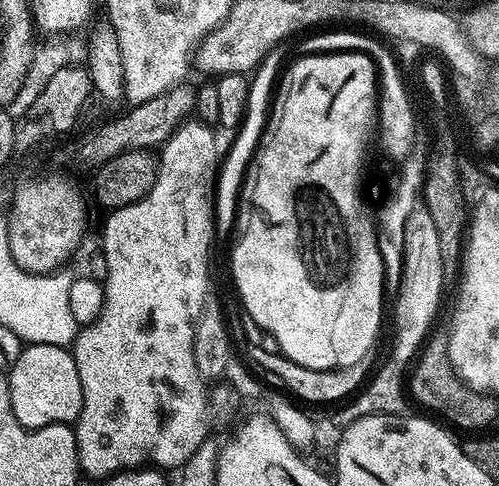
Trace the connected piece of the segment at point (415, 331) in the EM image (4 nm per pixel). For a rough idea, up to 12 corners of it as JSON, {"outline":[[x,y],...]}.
{"outline":[[423,200],[404,223],[396,327],[384,363],[329,414],[338,431],[407,410],[406,374],[446,287]]}

